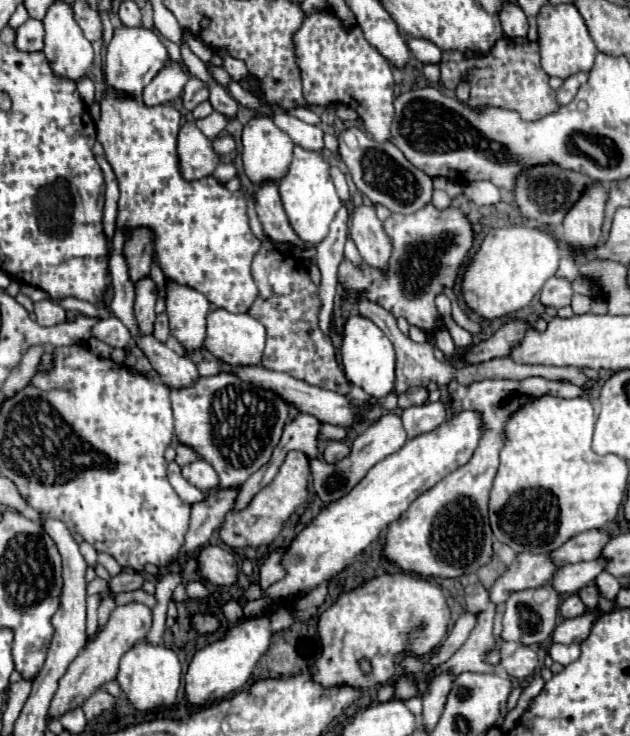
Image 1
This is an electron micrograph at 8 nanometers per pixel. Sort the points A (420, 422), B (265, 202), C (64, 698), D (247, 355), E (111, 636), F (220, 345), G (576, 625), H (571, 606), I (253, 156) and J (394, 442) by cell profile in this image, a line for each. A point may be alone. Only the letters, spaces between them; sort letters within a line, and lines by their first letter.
A
B
C E
D F
G
H
I
J

